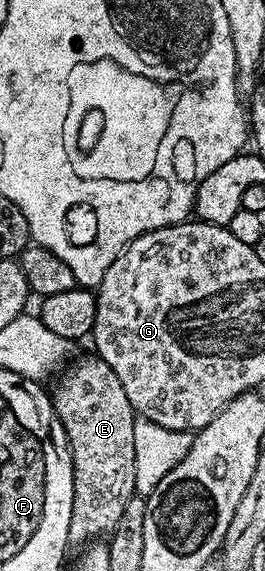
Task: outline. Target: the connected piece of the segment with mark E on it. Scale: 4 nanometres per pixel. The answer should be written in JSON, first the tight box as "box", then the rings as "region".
{"box":[50,357,138,549],"region":[[[98,357],[91,358],[80,359],[76,364],[73,362],[63,372],[65,375],[61,374],[55,380],[56,388],[51,388],[50,391],[52,408],[56,410],[56,416],[60,419],[68,438],[68,452],[72,454],[74,501],[68,530],[68,546],[72,549],[83,549],[89,543],[115,531],[122,513],[126,513],[126,505],[137,494],[134,425],[138,416],[132,410],[130,397],[126,397],[126,389],[122,389],[122,381],[118,381],[118,373],[114,373],[114,369],[106,365],[106,361]]]}

